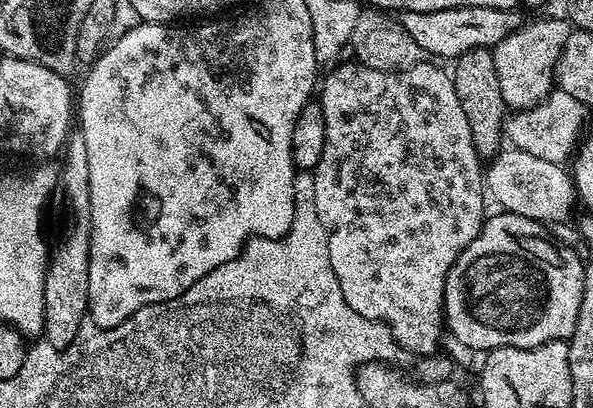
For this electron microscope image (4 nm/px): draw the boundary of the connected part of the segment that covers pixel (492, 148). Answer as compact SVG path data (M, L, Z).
M474 48L455 59L450 73L454 92L458 92L458 104L462 104L462 112L466 112L466 120L470 124L470 136L474 140L474 148L480 159L491 160L502 149L506 117L506 109L504 110L506 91L498 84L498 68L494 68L494 56L491 50Z

